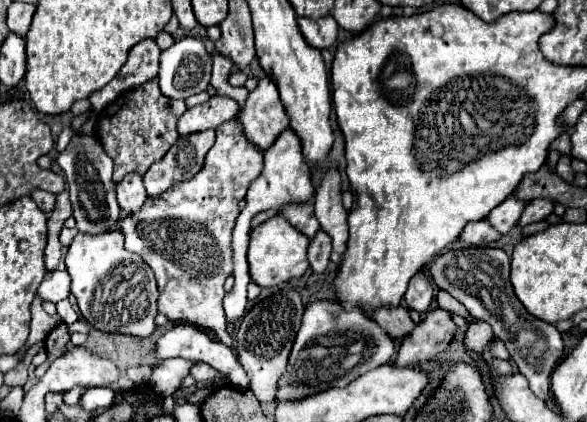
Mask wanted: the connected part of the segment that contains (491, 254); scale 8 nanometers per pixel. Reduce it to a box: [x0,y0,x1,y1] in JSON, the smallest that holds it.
[432,248,564,400]

